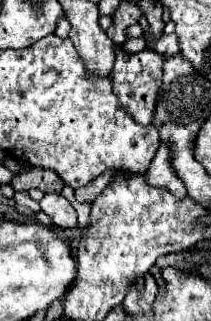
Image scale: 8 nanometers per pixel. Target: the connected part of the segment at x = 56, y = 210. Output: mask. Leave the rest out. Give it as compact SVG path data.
M46 194L40 202L40 208L52 218L52 222L60 228L76 226L76 210L62 194Z

